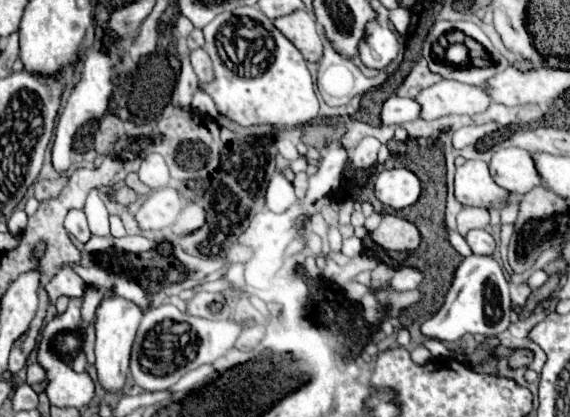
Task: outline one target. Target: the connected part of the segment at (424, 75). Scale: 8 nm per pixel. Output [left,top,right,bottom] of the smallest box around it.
[396,57,442,97]

